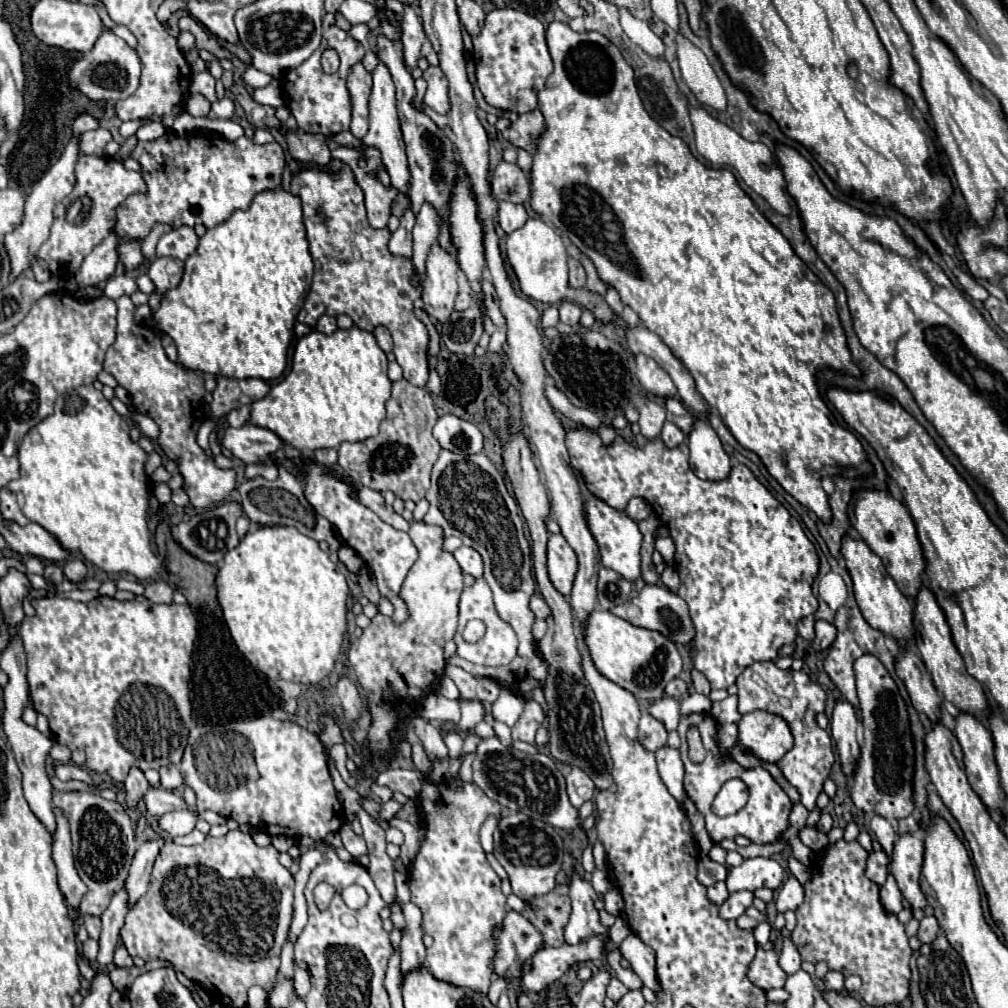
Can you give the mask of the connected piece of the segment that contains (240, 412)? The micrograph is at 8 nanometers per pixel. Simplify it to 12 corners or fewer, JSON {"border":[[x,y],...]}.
{"border":[[249,406],[227,412],[225,420],[235,428],[249,422]]}

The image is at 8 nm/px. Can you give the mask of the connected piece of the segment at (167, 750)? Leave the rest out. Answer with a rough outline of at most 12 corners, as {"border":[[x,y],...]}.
{"border":[[33,600],[33,708],[123,782],[179,764],[197,620]]}

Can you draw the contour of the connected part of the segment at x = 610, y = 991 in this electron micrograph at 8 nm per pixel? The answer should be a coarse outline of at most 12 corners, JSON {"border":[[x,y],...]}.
{"border":[[611,978],[607,996],[619,1002],[621,996],[629,992],[625,984]]}

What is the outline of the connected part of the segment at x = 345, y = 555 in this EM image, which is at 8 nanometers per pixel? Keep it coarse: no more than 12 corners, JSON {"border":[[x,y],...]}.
{"border":[[349,546],[339,548],[339,560],[357,574],[361,558]]}

